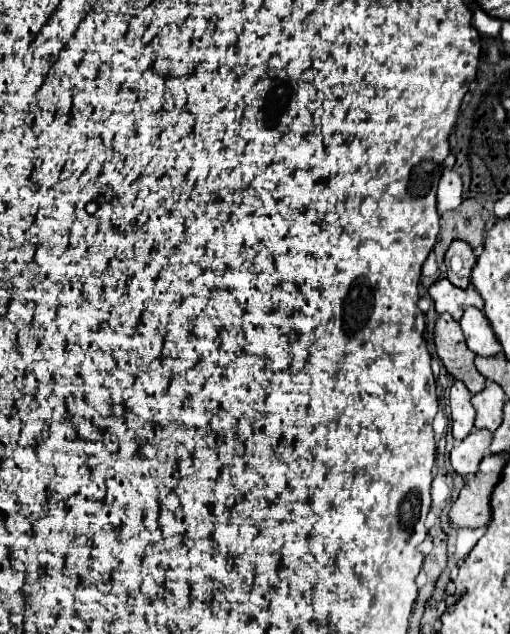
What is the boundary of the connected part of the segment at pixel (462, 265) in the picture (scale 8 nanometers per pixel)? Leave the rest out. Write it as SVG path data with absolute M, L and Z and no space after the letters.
M453 240L449 250L445 252L447 278L459 288L467 288L475 262L477 262L477 258L475 258L471 246L463 240Z

